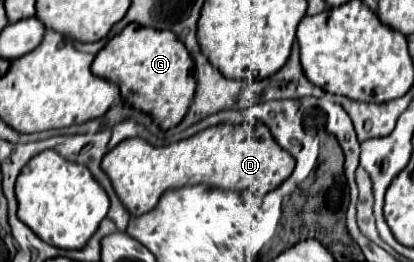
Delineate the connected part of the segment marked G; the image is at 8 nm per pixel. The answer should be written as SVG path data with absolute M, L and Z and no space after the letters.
M136 23L126 25L96 53L92 73L116 83L118 101L148 113L164 131L176 127L184 119L196 89L194 61L182 41L172 31L158 31Z

